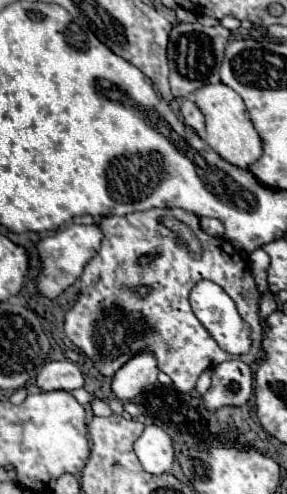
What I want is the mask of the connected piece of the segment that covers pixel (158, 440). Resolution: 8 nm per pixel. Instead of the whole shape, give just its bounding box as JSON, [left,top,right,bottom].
[135,424,173,474]

